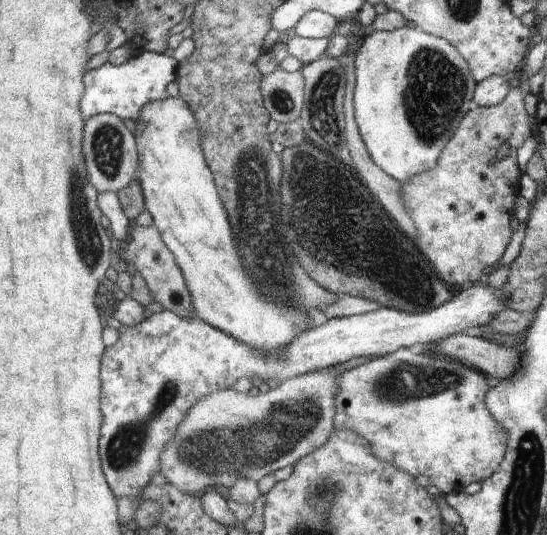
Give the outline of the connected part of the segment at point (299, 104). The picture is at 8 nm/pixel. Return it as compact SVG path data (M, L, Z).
M277 67L261 81L264 107L278 124L291 123L304 109L304 78L300 71L287 72Z

